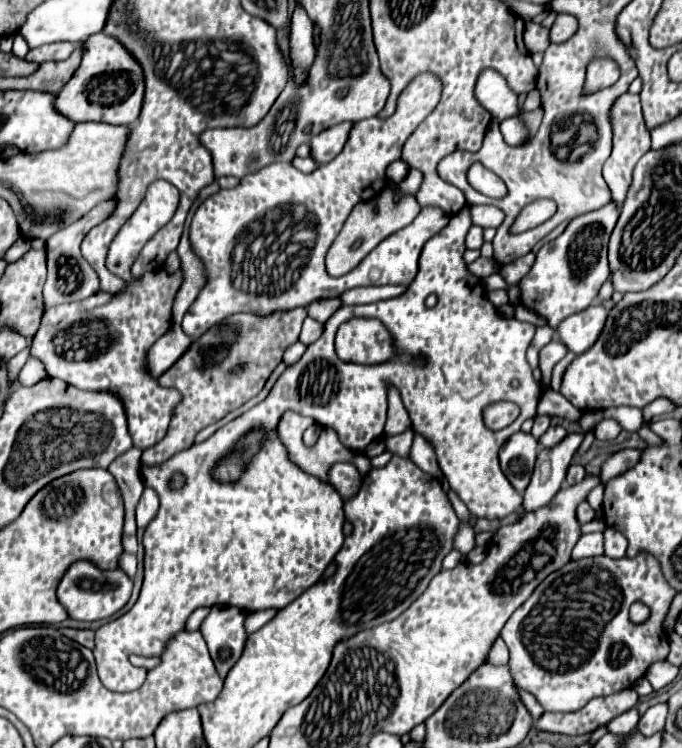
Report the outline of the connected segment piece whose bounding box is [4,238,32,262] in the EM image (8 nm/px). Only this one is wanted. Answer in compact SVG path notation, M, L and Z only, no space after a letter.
M18 238L16 244L6 252L4 260L8 260L8 262L16 262L16 260L20 260L30 248L32 248L32 246L30 246L30 240L26 240L26 238Z

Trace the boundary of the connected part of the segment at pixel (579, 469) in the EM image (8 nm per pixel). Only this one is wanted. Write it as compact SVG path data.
M572 464L570 468L568 468L568 476L566 476L566 484L578 484L582 478L586 476L586 472L584 472L584 466L580 466L580 464Z

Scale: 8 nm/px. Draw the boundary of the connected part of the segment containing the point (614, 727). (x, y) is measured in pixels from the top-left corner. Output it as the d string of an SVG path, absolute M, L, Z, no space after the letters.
M630 708L628 712L624 712L624 714L620 714L620 716L616 716L610 724L608 724L608 730L610 732L628 732L628 730L632 730L634 726L636 726L636 722L638 722L638 708Z

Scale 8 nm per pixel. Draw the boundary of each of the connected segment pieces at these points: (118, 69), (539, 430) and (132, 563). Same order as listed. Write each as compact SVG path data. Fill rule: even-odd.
M94 34L86 40L82 62L70 82L56 96L56 110L72 122L108 122L108 124L134 124L140 116L144 102L144 74L136 58L112 36Z
M536 416L536 418L534 418L532 436L534 436L536 440L540 440L540 436L548 430L548 426L550 426L550 418L548 418L548 416Z
M124 552L120 556L120 570L124 570L130 578L134 578L134 574L136 574L136 556Z

